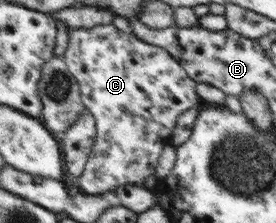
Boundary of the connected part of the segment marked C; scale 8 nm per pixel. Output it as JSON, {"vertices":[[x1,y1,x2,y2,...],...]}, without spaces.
{"vertices":[[111,24,91,28,70,27,64,59,80,85,83,104,92,112,97,126,97,139,86,169,77,179,80,192,100,195,128,184,143,186,146,178,157,171,164,148,172,144,172,132,178,125,178,117,198,106,197,80,192,80,187,69,168,49,140,40,134,32,122,32]]}

